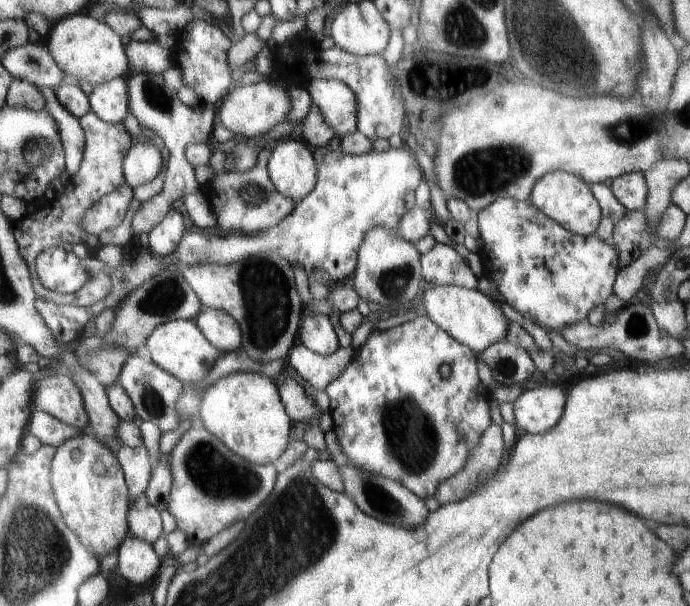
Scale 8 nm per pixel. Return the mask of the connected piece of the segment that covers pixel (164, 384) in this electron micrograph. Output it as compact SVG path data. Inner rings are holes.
M134 354L125 364L120 381L128 388L128 394L136 405L139 421L157 424L161 434L178 428L178 424L182 422L180 413L177 411L177 404L183 391L181 380L163 371L156 361L144 360L142 356Z

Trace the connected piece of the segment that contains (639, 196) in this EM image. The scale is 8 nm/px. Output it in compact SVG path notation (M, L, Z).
M641 172L614 178L611 189L614 196L622 203L626 213L636 213L644 208L648 189Z

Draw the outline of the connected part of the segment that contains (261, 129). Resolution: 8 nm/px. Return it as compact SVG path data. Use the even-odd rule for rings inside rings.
M268 79L250 85L238 84L216 108L217 118L222 121L222 124L230 132L243 136L244 140L268 134L276 124L286 120L288 112L290 112L290 98L287 90Z

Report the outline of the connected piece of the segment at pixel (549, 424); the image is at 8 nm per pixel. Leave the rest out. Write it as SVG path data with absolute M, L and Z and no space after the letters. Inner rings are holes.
M556 383L524 390L513 402L515 423L532 435L546 433L562 418L564 402L566 398Z

